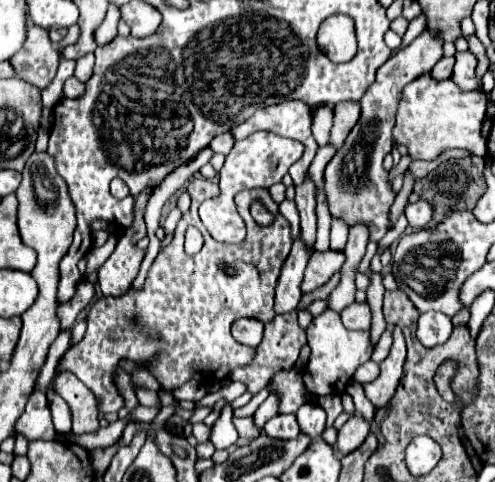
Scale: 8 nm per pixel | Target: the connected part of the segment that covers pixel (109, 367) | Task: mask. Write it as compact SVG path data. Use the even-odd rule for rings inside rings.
M196 178L188 184L188 192L192 196L192 206L184 214L184 218L176 226L176 234L170 246L160 250L158 258L154 260L148 278L144 282L142 290L130 290L120 298L100 298L92 304L88 312L88 326L84 338L68 350L62 360L60 360L60 370L70 368L96 396L98 400L98 412L108 414L108 412L118 412L124 406L124 400L116 392L116 386L112 382L112 372L118 366L120 358L130 358L134 362L148 360L152 356L158 356L156 366L152 368L152 374L160 380L162 388L166 390L176 390L188 380L196 380L202 386L212 386L216 382L222 382L228 378L232 368L238 368L240 364L248 364L248 360L254 359L256 349L238 343L231 334L232 322L236 318L256 318L256 320L272 320L274 318L274 286L280 274L280 268L290 252L292 240L288 234L288 222L278 216L274 200L270 200L268 190L256 188L250 192L242 192L242 202L238 202L238 208L242 210L242 218L246 224L246 238L242 244L220 244L216 242L208 230L202 226L198 218L198 206L206 198L214 198L220 194L220 188L214 180L206 178ZM258 200L262 202L270 214L274 214L274 222L270 226L260 226L250 214L252 202ZM188 226L196 226L202 236L204 236L204 246L196 256L188 256L184 252L184 234Z

